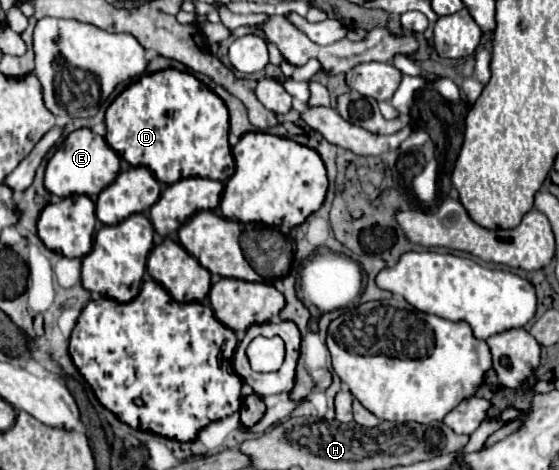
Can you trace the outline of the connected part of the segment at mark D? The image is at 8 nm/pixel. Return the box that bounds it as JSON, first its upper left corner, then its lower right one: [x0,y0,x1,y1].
[106,70,234,184]

